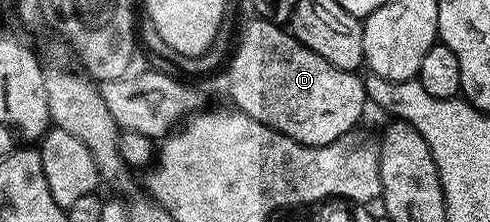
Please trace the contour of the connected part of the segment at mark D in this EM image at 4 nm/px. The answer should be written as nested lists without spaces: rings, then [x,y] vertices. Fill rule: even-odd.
[[[251,18],[244,28],[242,25],[226,70],[227,88],[231,91],[232,102],[235,103],[232,105],[238,111],[305,146],[320,148],[329,142],[337,142],[337,138],[341,138],[360,123],[358,120],[362,118],[363,107],[367,104],[367,88],[359,74],[346,72],[325,62],[321,54],[313,54],[313,50],[297,42],[297,38],[286,27],[270,24],[268,20]]]

